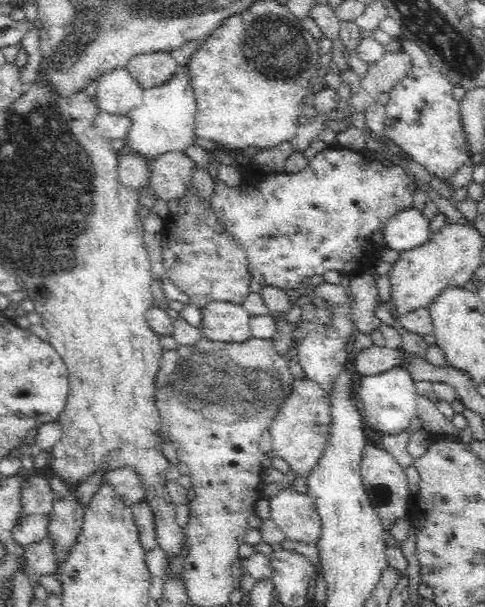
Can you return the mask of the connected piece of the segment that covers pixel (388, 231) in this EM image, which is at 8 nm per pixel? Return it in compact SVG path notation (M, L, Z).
M418 207L402 209L382 230L388 247L398 252L422 245L430 239L428 217Z

